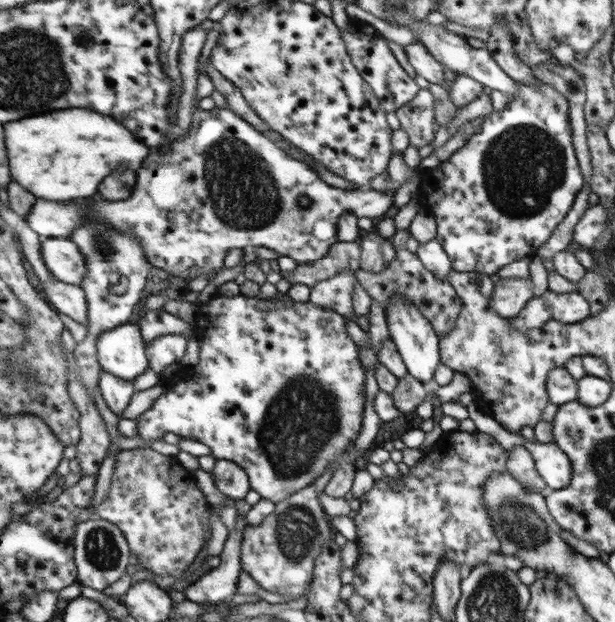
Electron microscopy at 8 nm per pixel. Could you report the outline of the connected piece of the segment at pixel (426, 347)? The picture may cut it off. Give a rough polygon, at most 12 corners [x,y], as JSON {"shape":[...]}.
{"shape":[[406,298],[385,314],[407,371],[433,384],[441,350],[432,324]]}

